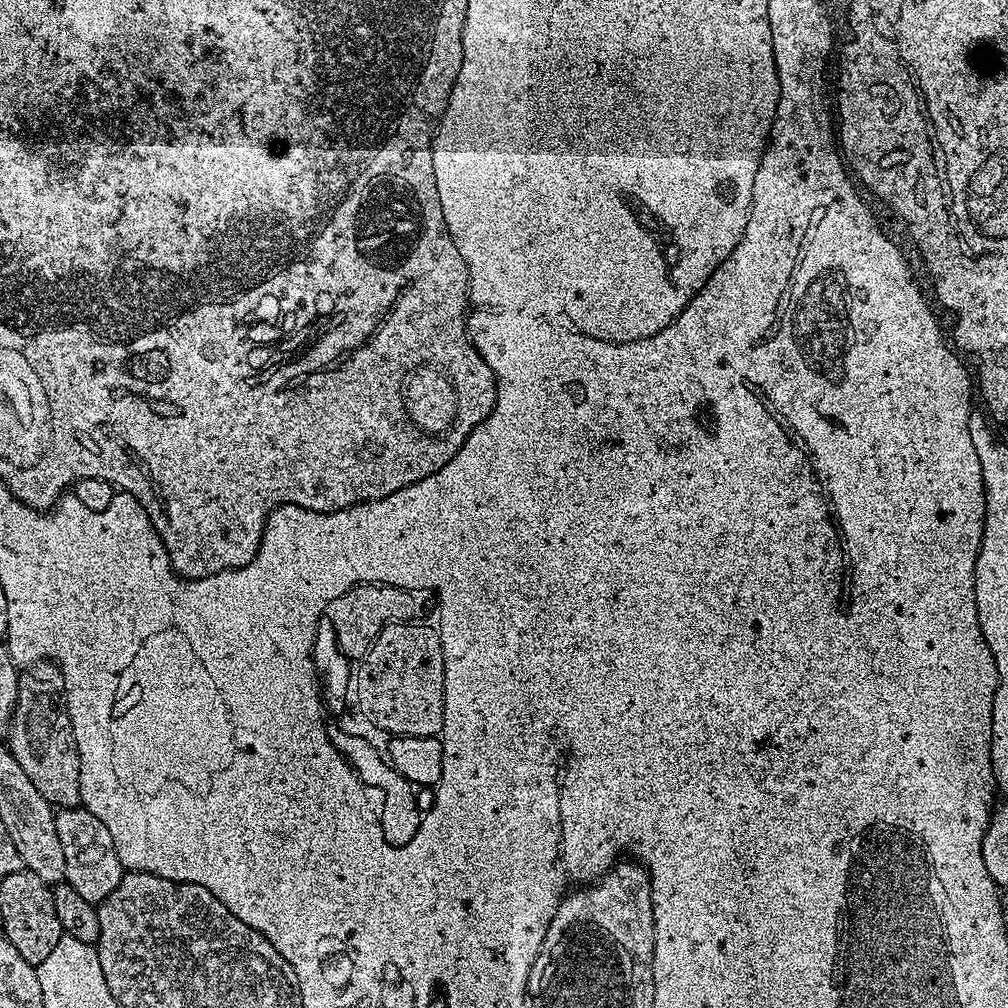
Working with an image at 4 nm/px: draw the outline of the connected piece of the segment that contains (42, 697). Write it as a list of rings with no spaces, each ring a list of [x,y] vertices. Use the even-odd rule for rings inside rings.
[[[29,678],[19,681],[6,744],[42,798],[57,809],[75,808],[80,804],[80,759],[72,723],[62,708],[62,702],[49,692],[49,686],[42,686],[42,682]]]

